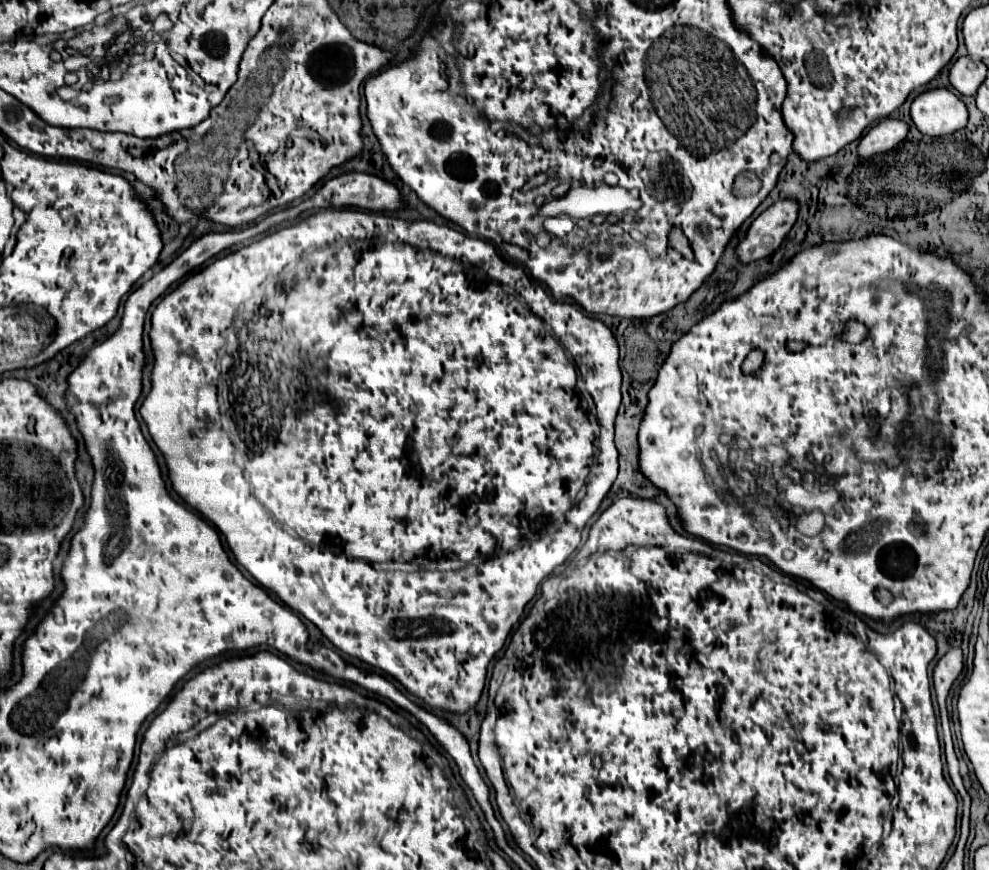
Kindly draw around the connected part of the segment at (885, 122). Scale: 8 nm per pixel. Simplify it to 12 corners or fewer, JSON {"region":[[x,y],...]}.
{"region":[[898,117],[878,121],[862,139],[862,159],[891,151],[908,135]]}

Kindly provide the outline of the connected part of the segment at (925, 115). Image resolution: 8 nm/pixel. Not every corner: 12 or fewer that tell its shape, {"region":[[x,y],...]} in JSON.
{"region":[[948,89],[920,93],[910,109],[928,137],[966,127],[966,105]]}

